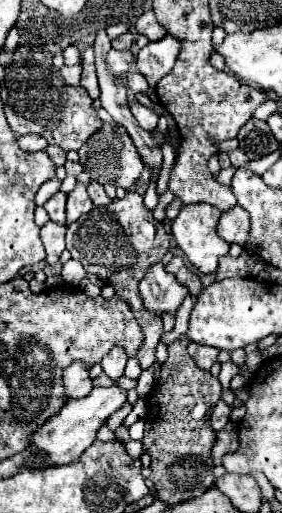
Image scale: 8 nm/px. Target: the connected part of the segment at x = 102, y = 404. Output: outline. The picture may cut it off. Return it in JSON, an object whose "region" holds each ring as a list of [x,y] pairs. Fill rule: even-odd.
{"region":[[[95,387],[87,397],[83,399],[69,399],[65,401],[63,409],[55,413],[51,419],[47,419],[29,441],[33,463],[41,465],[67,465],[81,457],[81,453],[95,441],[97,429],[107,421],[109,415],[113,415],[121,405],[127,401],[127,393],[123,393],[119,387]],[[43,453],[43,457],[41,457]]]}

